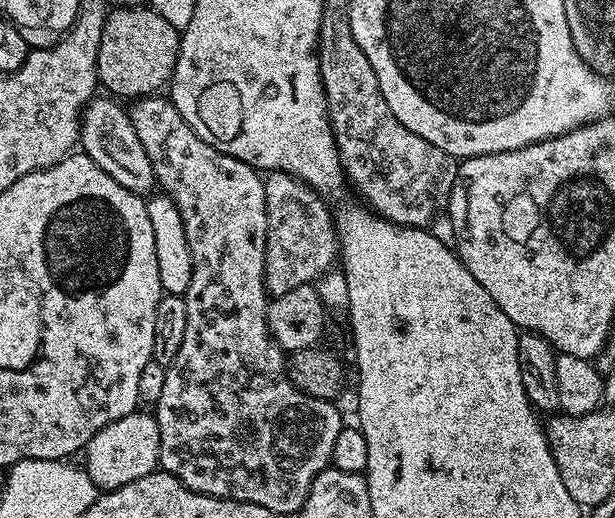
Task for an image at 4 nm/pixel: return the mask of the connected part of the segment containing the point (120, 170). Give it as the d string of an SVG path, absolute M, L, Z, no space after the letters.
M112 96L93 97L92 101L84 107L84 113L80 116L80 140L79 147L88 158L96 164L111 179L114 179L126 188L141 196L151 193L155 189L156 181L153 166L150 164L149 156L134 131L131 113L124 110L119 101Z

